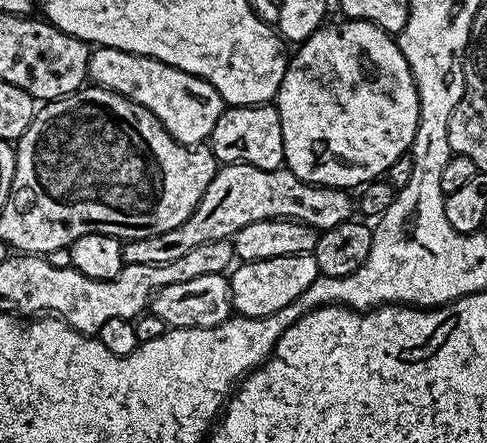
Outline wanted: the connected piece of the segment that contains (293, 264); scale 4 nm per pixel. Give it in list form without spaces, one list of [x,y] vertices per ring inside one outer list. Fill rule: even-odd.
[[[310,253],[237,264],[230,273],[232,308],[241,317],[265,317],[274,311],[282,311],[282,307],[294,303],[318,276],[321,276],[320,268]]]

